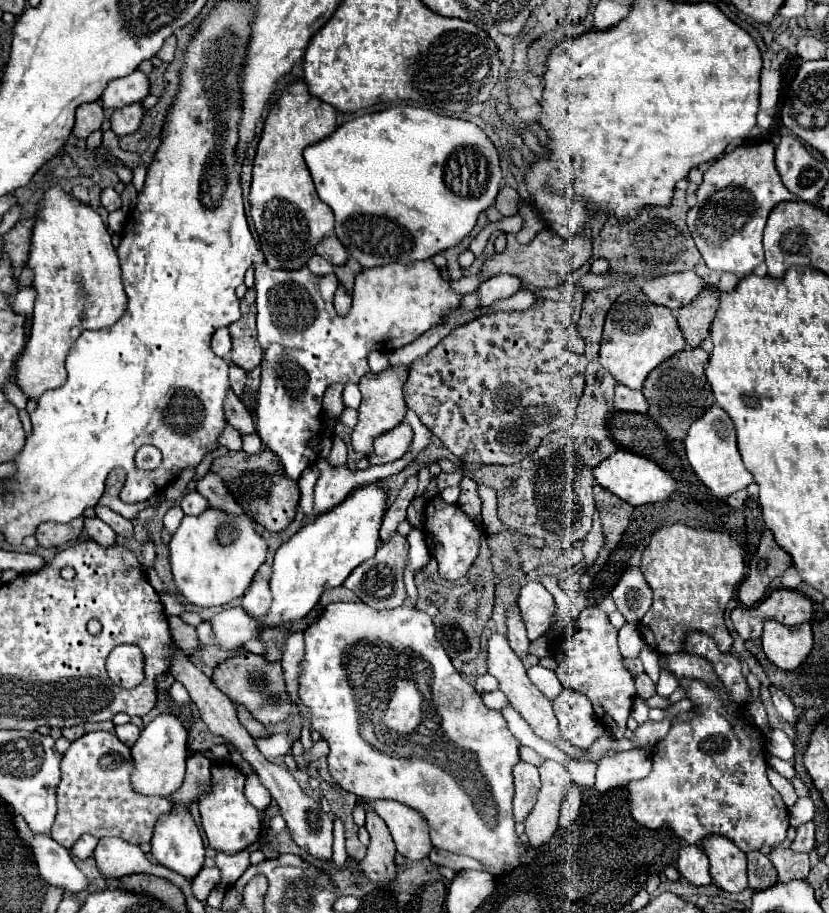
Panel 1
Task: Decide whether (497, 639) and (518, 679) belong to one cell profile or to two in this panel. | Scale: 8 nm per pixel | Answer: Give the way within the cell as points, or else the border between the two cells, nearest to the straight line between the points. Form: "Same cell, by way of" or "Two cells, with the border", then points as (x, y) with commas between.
Same cell, by way of (515, 667)

